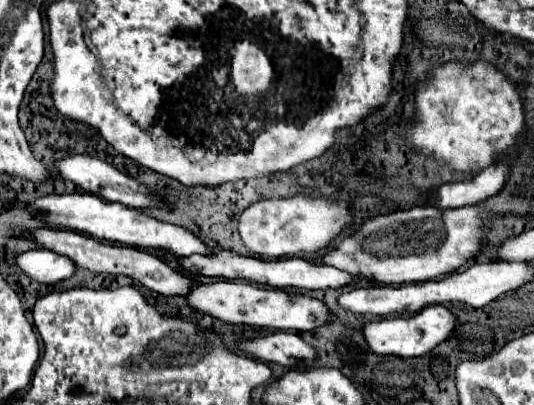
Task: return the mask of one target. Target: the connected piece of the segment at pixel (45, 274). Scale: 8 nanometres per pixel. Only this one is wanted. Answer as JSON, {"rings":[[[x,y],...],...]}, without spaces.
{"rings":[[[38,248],[38,250],[28,250],[18,254],[16,268],[36,282],[56,284],[64,278],[70,278],[76,266],[66,256]]]}

